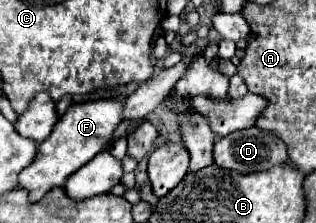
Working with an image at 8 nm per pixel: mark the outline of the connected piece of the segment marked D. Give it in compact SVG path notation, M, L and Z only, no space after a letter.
M252 126L218 138L214 144L214 162L220 168L248 174L288 162L288 152L276 134Z

